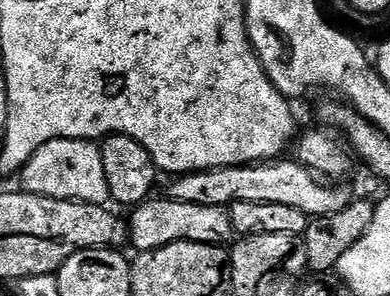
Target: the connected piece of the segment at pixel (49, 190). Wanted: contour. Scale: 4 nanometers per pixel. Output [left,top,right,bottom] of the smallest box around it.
[20,138,111,206]

